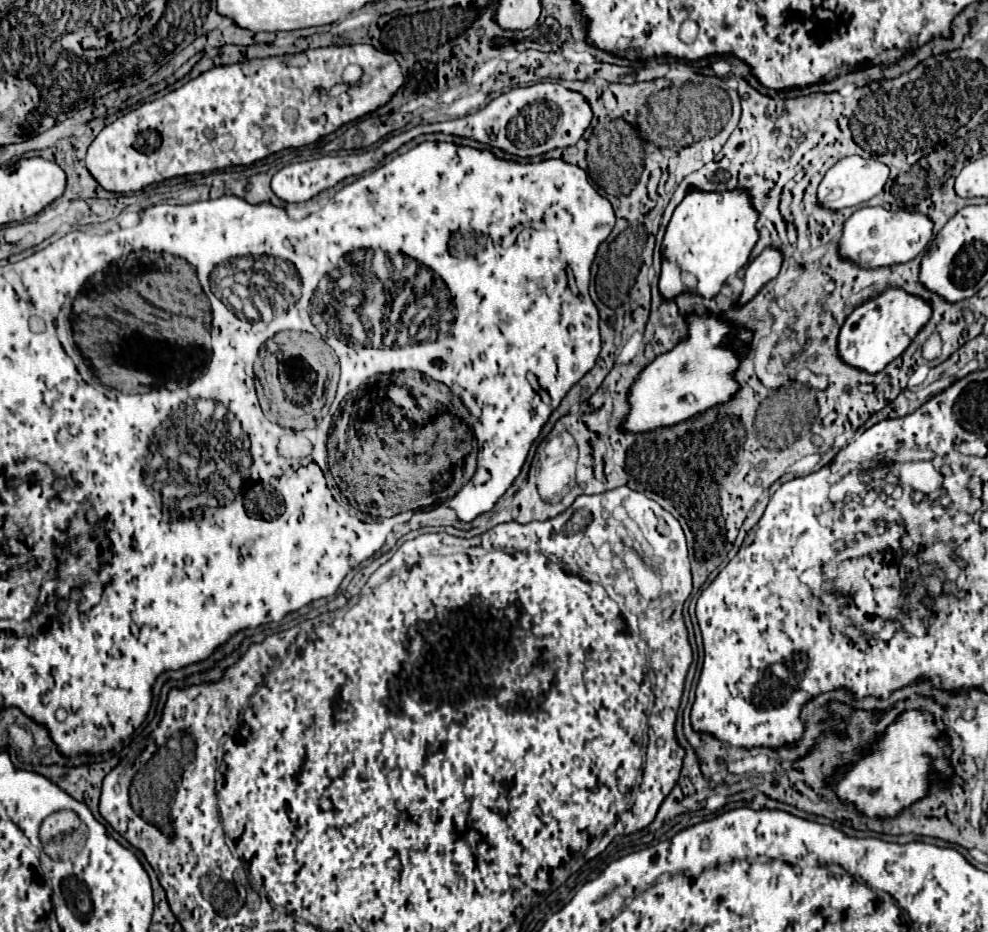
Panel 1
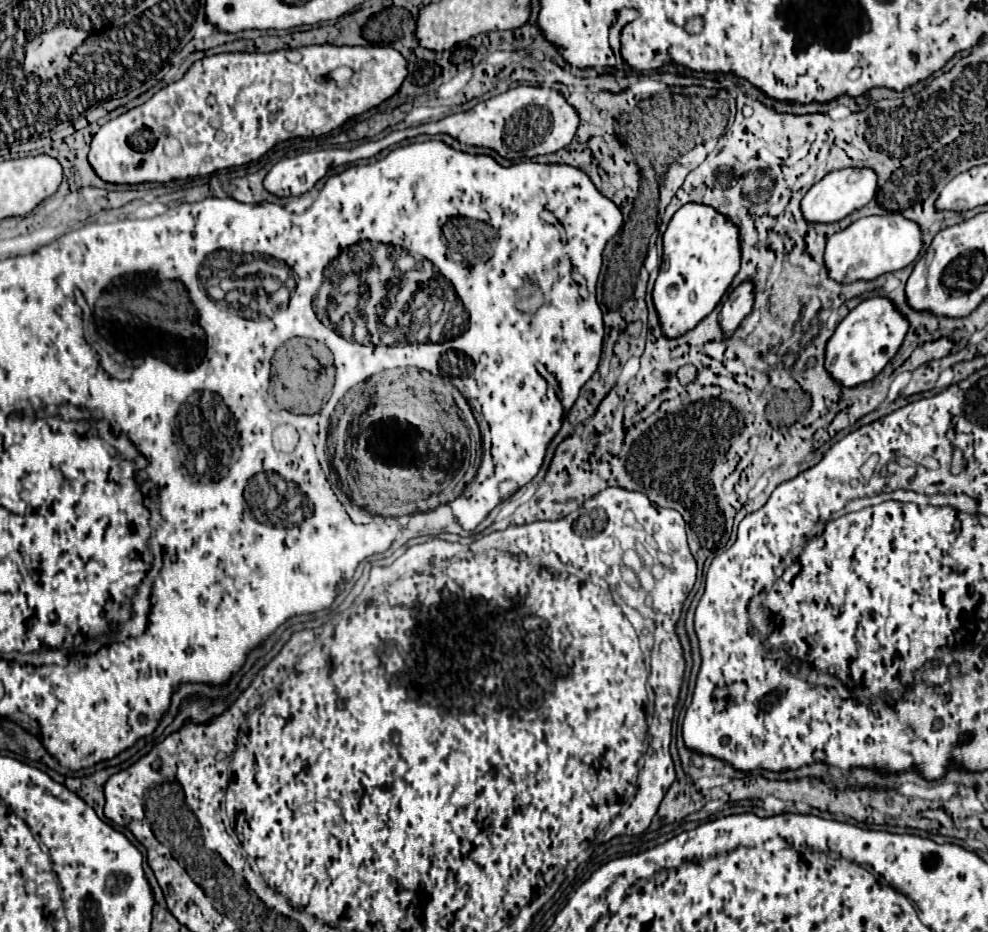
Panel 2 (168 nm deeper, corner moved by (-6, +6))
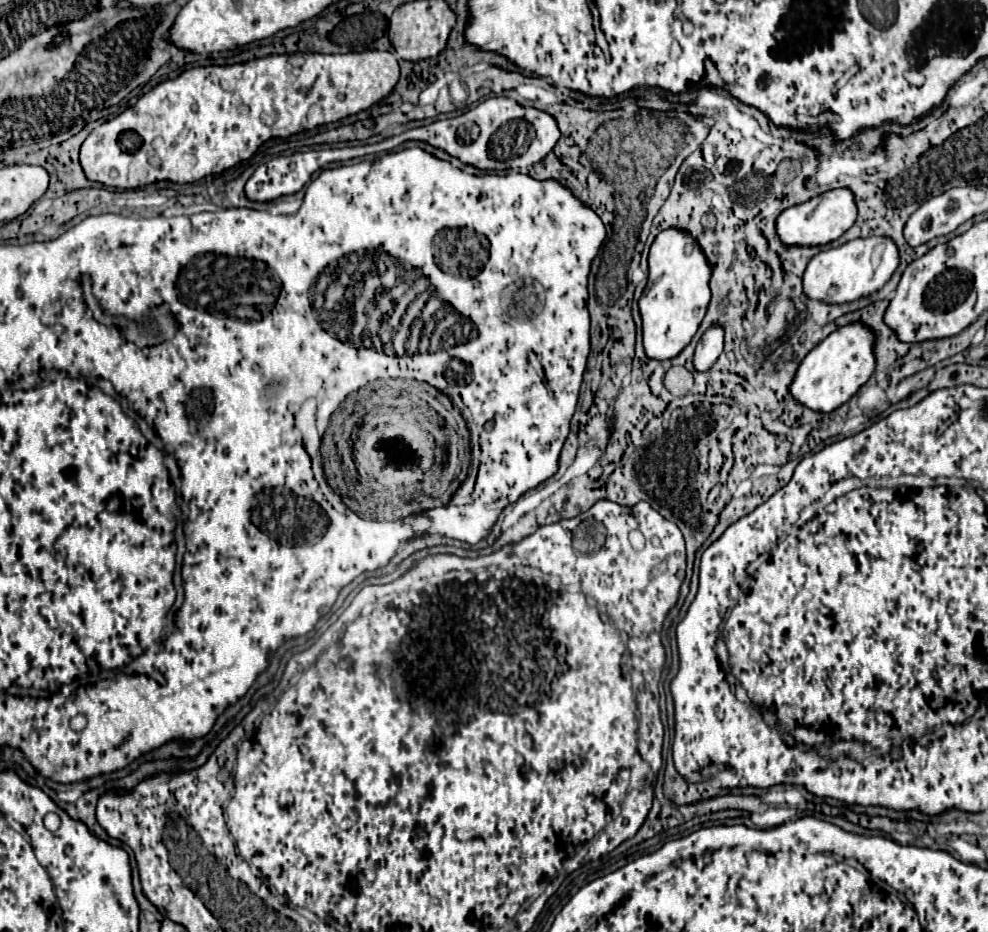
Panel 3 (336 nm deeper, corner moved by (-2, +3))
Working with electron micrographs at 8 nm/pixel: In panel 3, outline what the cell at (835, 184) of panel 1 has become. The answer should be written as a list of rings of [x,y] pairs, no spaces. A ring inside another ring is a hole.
[[[847,187],[831,189],[807,199],[805,203],[785,209],[777,219],[777,233],[787,245],[825,245],[833,239],[839,239],[855,223],[855,219],[857,205],[853,191]]]

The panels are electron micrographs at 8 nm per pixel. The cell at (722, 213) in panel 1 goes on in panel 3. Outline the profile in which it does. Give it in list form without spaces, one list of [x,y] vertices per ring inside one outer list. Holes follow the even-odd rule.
[[[669,227],[655,237],[649,251],[649,281],[639,299],[647,357],[659,361],[673,359],[697,333],[711,301],[711,271],[713,265],[689,231]]]

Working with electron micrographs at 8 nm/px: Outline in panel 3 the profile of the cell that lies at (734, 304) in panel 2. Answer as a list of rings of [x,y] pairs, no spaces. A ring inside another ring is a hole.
[[[713,325],[703,333],[701,341],[697,343],[693,359],[697,371],[707,371],[717,361],[717,357],[723,353],[723,339],[725,339],[723,325]]]

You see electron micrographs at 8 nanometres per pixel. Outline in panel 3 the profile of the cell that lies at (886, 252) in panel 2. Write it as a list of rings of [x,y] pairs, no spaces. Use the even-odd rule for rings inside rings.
[[[859,237],[839,247],[817,253],[803,275],[803,289],[811,299],[827,303],[847,303],[879,291],[899,267],[899,247],[891,237]]]

